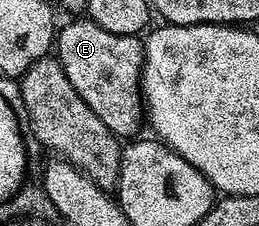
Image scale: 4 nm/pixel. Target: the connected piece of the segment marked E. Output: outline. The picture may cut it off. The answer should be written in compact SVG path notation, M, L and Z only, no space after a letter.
M71 19L57 33L57 59L65 67L69 83L73 83L81 99L89 103L105 127L120 139L134 138L139 124L145 121L145 102L141 92L144 54L144 42L138 36L113 35L113 31L105 31L90 19Z

